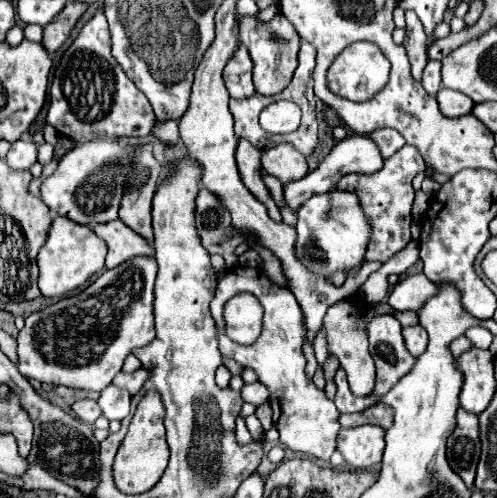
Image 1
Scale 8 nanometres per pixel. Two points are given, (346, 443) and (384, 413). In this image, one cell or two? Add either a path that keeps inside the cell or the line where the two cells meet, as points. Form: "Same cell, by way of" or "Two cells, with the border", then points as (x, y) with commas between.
Two cells, with the border (342, 429), (356, 428), (357, 426), (364, 425), (377, 425), (381, 426), (381, 428), (385, 429), (386, 431)

